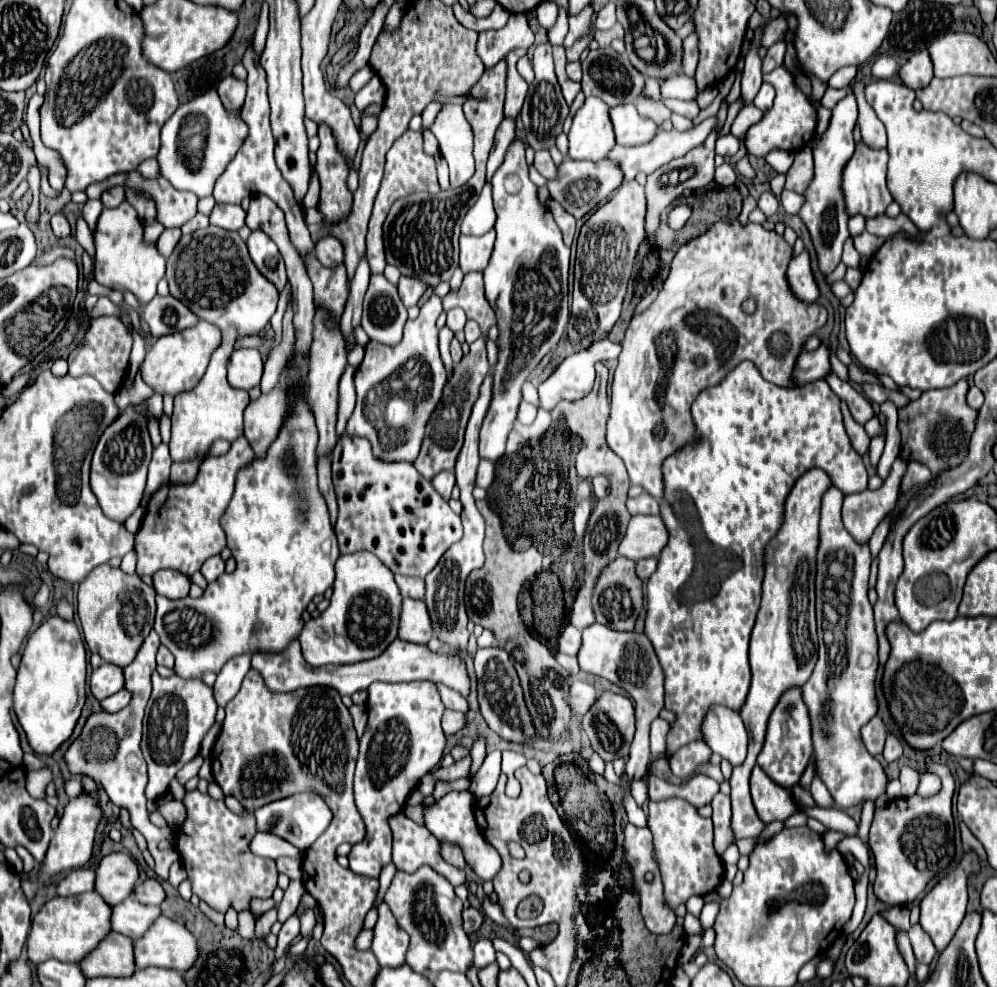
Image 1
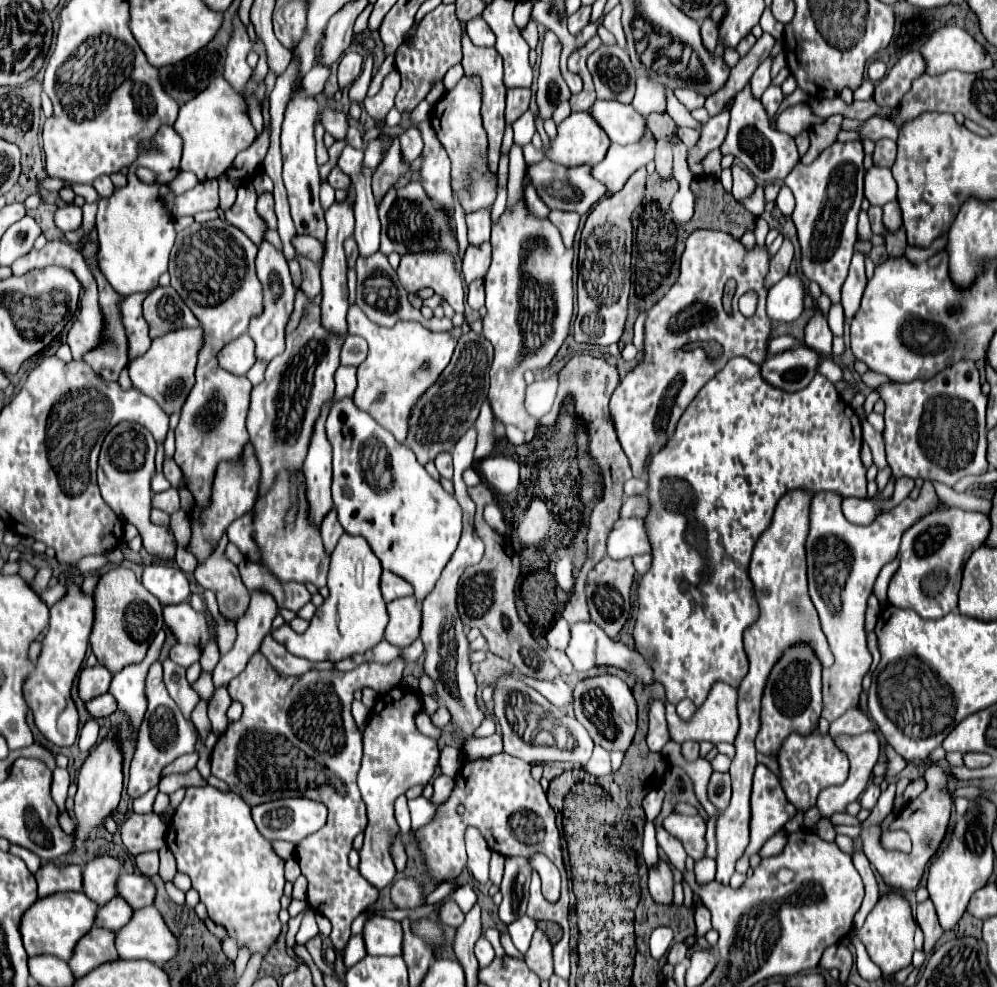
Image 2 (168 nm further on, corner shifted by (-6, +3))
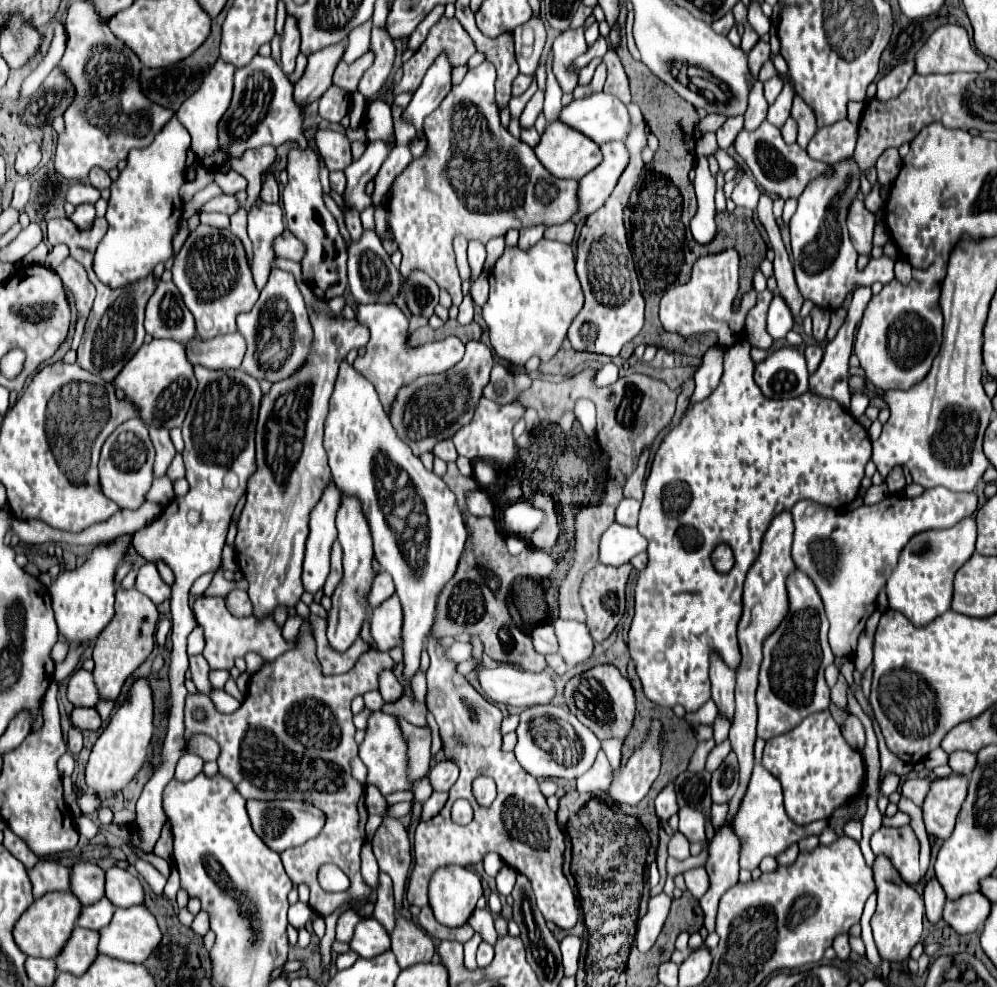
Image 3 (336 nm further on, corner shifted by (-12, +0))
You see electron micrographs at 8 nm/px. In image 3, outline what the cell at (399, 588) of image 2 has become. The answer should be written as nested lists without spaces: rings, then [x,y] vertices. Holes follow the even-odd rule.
[[[381,572],[375,582],[373,582],[373,588],[371,588],[371,594],[369,594],[369,604],[371,608],[377,608],[381,606],[387,598],[391,598],[395,594],[395,584],[391,580],[391,576],[387,572]]]

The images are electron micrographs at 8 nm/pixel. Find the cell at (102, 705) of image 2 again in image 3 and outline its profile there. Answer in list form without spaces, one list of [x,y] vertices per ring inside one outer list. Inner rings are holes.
[[[75,708],[71,714],[71,720],[75,728],[87,728],[87,730],[97,730],[101,726],[99,712],[95,708]]]

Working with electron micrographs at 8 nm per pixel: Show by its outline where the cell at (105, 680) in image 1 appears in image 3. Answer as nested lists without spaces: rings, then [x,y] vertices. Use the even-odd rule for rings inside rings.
[[[81,668],[71,676],[71,682],[67,686],[67,698],[73,706],[95,706],[99,702],[99,692],[95,692],[91,672]]]

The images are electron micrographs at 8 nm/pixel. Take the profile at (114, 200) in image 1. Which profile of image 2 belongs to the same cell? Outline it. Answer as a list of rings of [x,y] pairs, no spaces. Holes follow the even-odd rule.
[[[97,177],[95,181],[93,181],[93,187],[97,189],[97,193],[99,193],[99,197],[105,197],[105,195],[111,195],[113,191],[115,191],[115,187],[113,187],[113,183],[111,183],[111,179],[109,177]]]

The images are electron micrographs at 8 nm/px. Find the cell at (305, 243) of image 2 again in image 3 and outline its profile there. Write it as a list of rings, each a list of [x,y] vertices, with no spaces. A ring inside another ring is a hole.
[[[285,230],[275,240],[275,256],[277,258],[289,258],[289,260],[301,262],[303,260],[303,242],[299,242],[289,230]]]

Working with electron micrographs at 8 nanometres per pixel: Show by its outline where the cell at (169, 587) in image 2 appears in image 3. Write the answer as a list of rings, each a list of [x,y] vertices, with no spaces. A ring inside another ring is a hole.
[[[145,564],[139,568],[135,588],[143,594],[147,594],[155,604],[163,604],[171,600],[171,586],[163,582],[163,578],[157,572],[155,564]]]

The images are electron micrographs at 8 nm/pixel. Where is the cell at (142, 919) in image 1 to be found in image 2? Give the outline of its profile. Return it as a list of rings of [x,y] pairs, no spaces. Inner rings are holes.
[[[113,897],[109,903],[105,903],[97,909],[95,925],[109,929],[109,931],[117,931],[117,927],[123,927],[129,921],[131,913],[133,913],[133,909],[123,899]]]

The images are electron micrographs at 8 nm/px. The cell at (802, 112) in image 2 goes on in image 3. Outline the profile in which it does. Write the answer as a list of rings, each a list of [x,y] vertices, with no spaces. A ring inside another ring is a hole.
[[[787,118],[787,122],[781,128],[781,134],[783,134],[783,138],[785,138],[787,144],[793,144],[795,138],[797,138],[797,122],[793,118]]]

